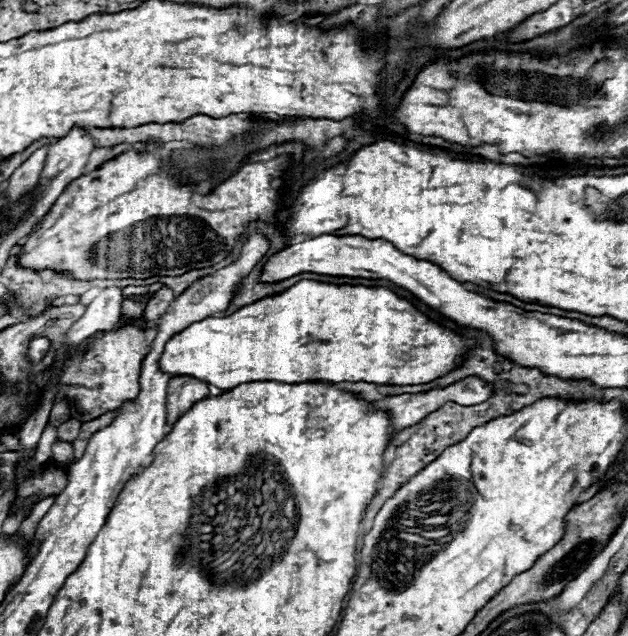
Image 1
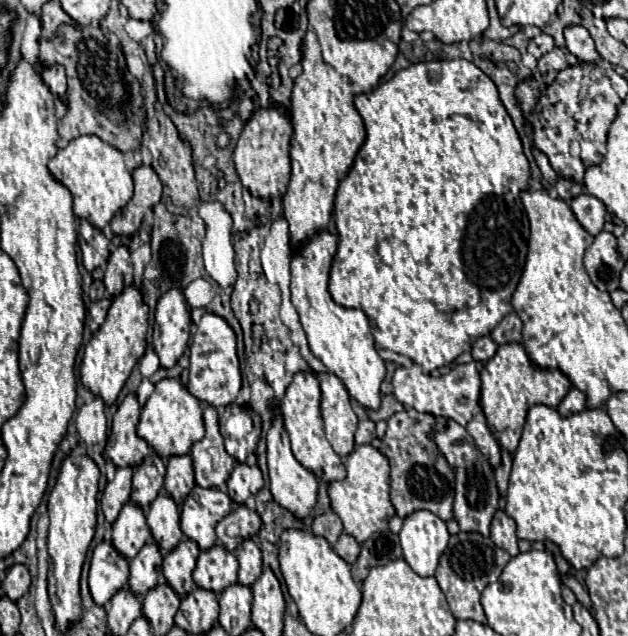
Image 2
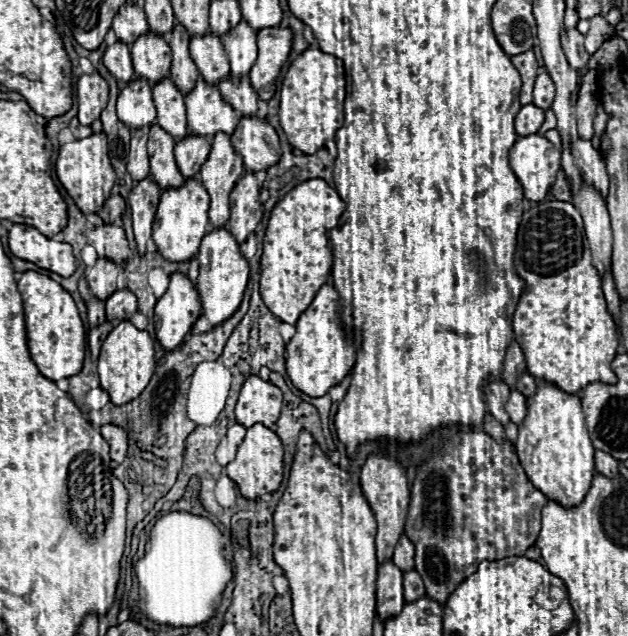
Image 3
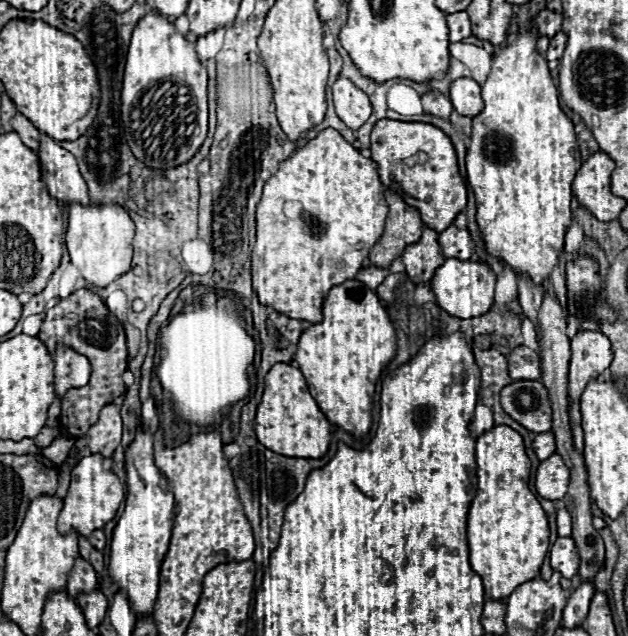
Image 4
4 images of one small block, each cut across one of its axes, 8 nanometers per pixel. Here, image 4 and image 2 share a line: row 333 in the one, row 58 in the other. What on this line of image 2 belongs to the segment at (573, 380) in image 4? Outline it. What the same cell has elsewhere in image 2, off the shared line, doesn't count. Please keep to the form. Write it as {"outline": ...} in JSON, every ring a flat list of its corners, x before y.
{"outline":[[580,24,568,26,564,30,564,38,566,38,566,48,570,54,574,54,578,60,582,62,602,62,602,58,598,56,596,48,594,48,594,40,590,38,588,30]]}

